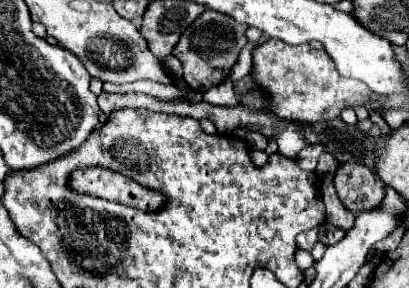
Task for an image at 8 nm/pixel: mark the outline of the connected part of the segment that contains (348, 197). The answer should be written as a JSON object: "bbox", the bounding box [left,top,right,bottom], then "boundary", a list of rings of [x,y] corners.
{"bbox":[335,163,385,211],"boundary":[[[343,163],[335,173],[335,189],[351,211],[375,209],[385,197],[385,183],[361,163]]]}

